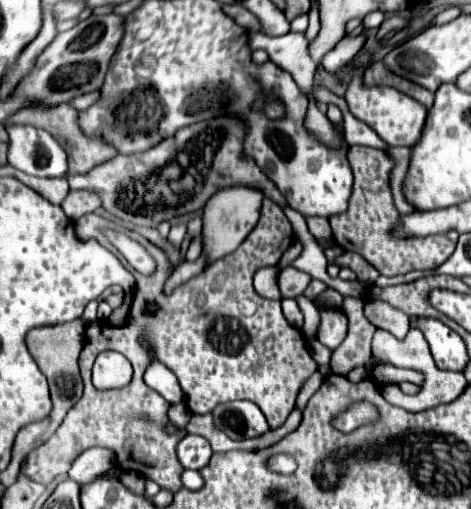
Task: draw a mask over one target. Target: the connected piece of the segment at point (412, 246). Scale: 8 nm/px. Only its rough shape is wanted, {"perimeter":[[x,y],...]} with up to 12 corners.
{"perimeter":[[349,147],[353,193],[333,215],[339,247],[381,275],[437,269],[447,235],[399,237],[395,161]]}

